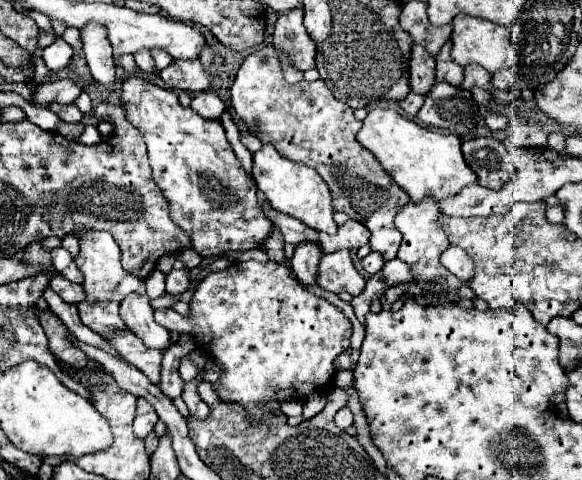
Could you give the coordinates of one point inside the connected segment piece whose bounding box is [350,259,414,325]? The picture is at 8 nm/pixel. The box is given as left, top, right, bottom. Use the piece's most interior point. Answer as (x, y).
(395, 272)

